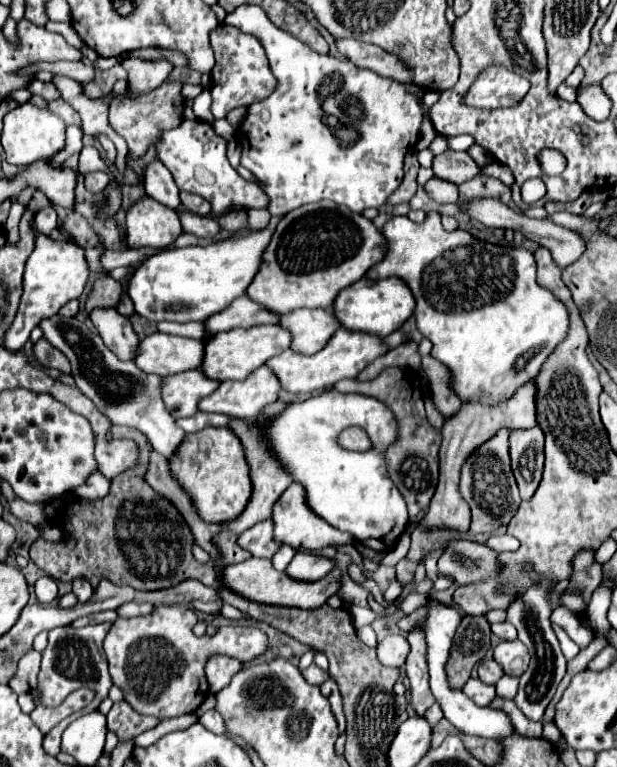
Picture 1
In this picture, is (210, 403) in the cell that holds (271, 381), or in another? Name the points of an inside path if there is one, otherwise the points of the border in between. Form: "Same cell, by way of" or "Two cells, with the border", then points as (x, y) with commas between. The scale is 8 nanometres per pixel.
Same cell, by way of (251, 405), (235, 408)

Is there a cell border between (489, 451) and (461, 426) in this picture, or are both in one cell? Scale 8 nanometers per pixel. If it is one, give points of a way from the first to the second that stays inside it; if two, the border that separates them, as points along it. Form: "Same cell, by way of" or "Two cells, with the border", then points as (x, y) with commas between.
Two cells, with the border (460, 478), (463, 463), (476, 448), (479, 448), (479, 445), (494, 437), (499, 429), (509, 428), (512, 430)

